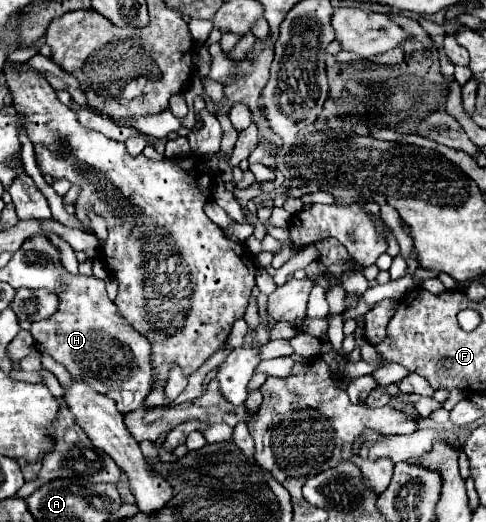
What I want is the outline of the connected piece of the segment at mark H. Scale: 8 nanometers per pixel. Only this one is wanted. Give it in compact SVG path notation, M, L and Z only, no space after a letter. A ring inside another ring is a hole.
M67 274L67 288L59 296L59 310L55 316L33 322L31 334L37 342L43 344L43 348L61 362L71 374L83 374L93 386L93 390L107 394L117 402L117 408L121 414L127 414L143 404L147 394L151 392L153 384L157 382L157 372L151 364L151 346L143 334L139 334L135 328L129 326L129 322L117 312L117 306L107 298L105 282L95 276L73 276Z

